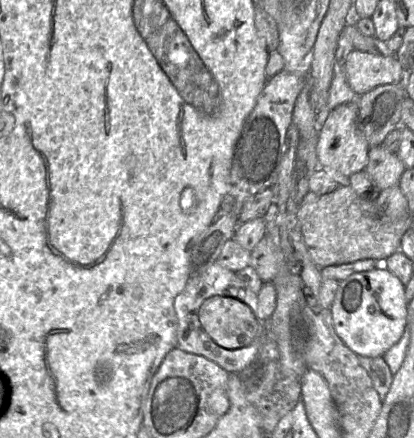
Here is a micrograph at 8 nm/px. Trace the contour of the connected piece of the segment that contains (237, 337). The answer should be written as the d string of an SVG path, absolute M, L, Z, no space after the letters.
M214 295L204 302L199 311L202 328L212 341L226 350L248 347L256 337L265 334L265 328L244 303L225 296Z

